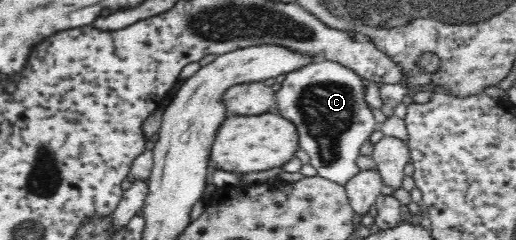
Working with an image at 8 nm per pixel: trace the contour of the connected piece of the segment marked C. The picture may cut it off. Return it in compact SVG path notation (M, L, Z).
M319 60L317 63L305 64L293 72L288 72L281 89L275 93L277 111L293 124L299 131L300 147L310 156L311 166L315 167L317 176L344 186L351 178L359 174L357 157L363 142L379 127L371 107L365 101L366 86L363 78L353 70L331 61Z

